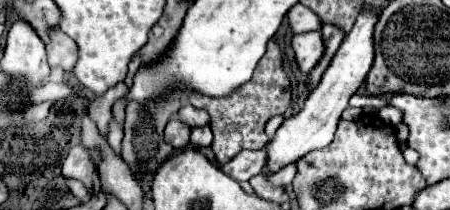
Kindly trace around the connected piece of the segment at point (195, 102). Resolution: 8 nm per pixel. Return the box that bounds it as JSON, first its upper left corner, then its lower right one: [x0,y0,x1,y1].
[189,41,291,165]

